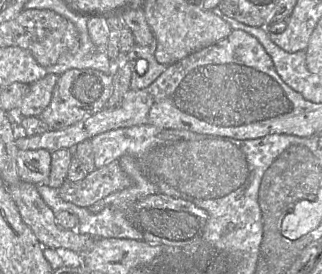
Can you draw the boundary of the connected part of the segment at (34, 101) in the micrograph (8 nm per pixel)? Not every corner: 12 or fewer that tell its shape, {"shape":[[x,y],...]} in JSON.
{"shape":[[59,75],[30,84],[18,107],[23,117],[39,117],[50,104]]}

